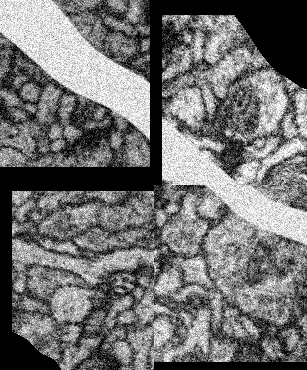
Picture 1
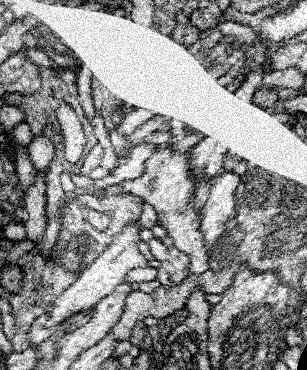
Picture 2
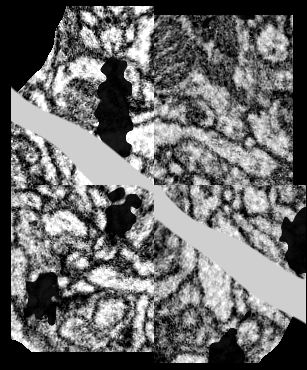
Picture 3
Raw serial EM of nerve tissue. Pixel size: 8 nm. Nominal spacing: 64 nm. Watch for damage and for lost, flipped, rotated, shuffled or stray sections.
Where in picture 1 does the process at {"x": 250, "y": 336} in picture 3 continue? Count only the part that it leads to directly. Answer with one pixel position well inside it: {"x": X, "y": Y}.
{"x": 71, "y": 333}

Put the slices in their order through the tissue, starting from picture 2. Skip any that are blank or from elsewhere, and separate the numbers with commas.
2, 3, 1

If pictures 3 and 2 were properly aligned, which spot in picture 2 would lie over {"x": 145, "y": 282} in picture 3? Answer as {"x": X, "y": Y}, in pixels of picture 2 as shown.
{"x": 40, "y": 218}

